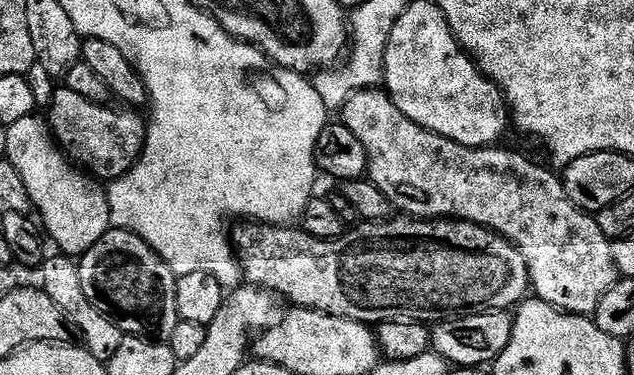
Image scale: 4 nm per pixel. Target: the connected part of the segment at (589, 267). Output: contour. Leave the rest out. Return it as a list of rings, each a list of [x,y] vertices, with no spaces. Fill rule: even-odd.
[[[382,88],[358,90],[349,95],[349,98],[340,109],[340,115],[342,115],[342,118],[340,118],[341,125],[346,126],[348,132],[352,132],[352,136],[356,136],[356,140],[360,140],[360,144],[364,144],[369,180],[387,197],[395,211],[423,220],[458,218],[461,222],[475,222],[501,234],[524,256],[524,260],[528,264],[533,293],[540,301],[552,304],[556,310],[564,310],[568,314],[576,314],[579,313],[580,307],[578,307],[578,302],[574,297],[583,298],[584,301],[594,304],[604,296],[604,292],[608,292],[610,286],[614,285],[616,271],[613,265],[610,265],[612,263],[611,239],[606,238],[604,232],[600,232],[597,221],[587,211],[582,210],[579,206],[573,206],[565,198],[562,192],[562,179],[553,169],[550,169],[551,171],[545,170],[544,167],[537,166],[534,162],[529,162],[524,155],[517,154],[514,150],[498,150],[502,148],[499,148],[497,145],[465,146],[464,144],[456,144],[436,132],[428,132],[424,128],[417,126],[412,120],[408,120],[408,116],[404,116],[404,112],[400,112],[400,108],[396,108],[396,104],[392,101],[390,95]]]

